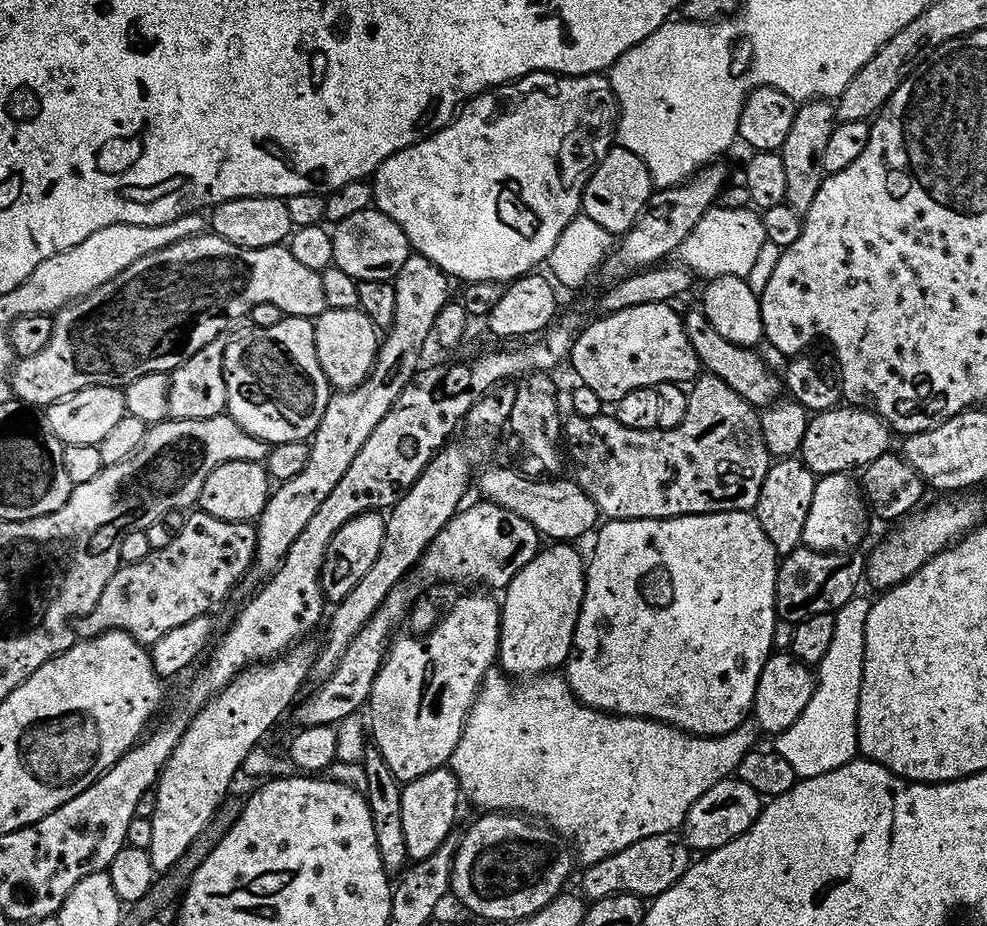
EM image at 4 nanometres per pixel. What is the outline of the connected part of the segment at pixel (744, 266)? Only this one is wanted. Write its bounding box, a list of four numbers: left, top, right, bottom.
[678,206,768,278]

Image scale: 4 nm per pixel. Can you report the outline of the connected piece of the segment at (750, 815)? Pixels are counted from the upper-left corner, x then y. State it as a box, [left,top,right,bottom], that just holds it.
[682,778,762,852]

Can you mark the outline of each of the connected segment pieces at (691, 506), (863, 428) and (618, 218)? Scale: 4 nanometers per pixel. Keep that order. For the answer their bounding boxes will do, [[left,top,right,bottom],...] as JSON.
[[574,374,770,521],[799,406,888,478],[582,150,654,238]]

